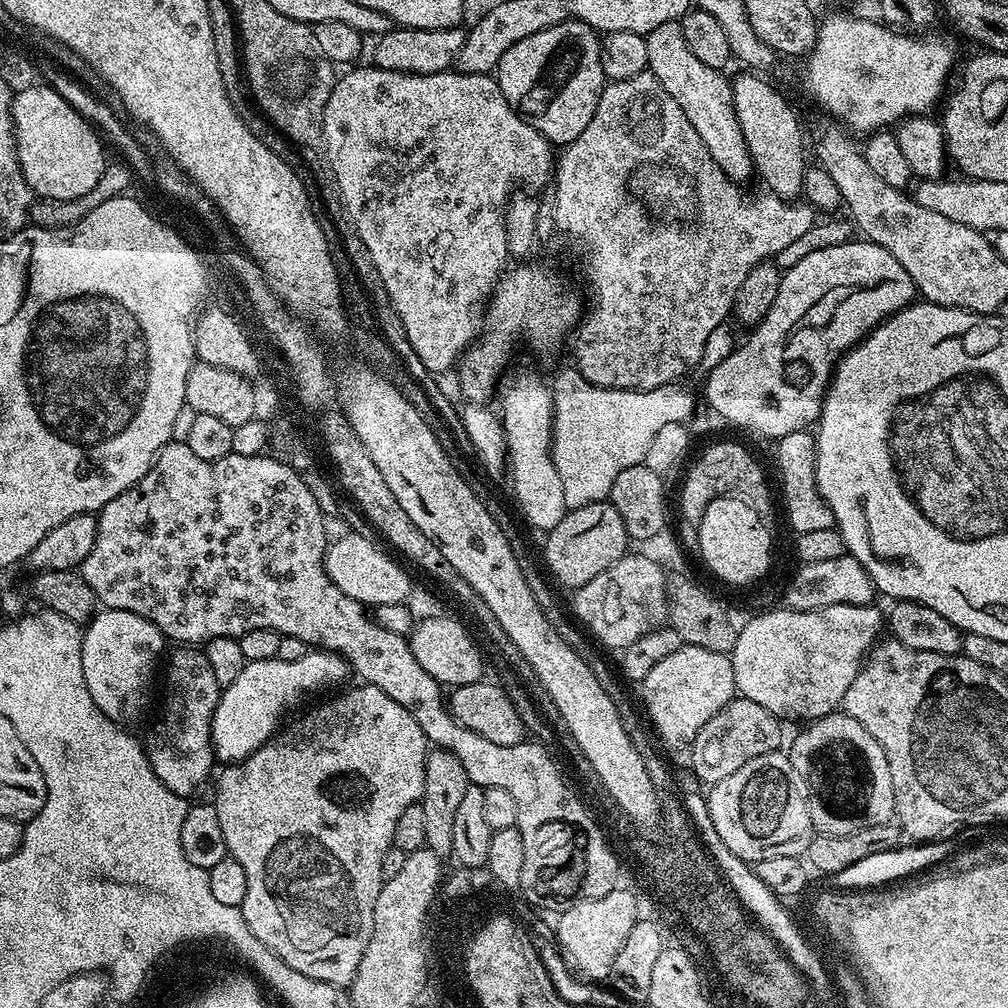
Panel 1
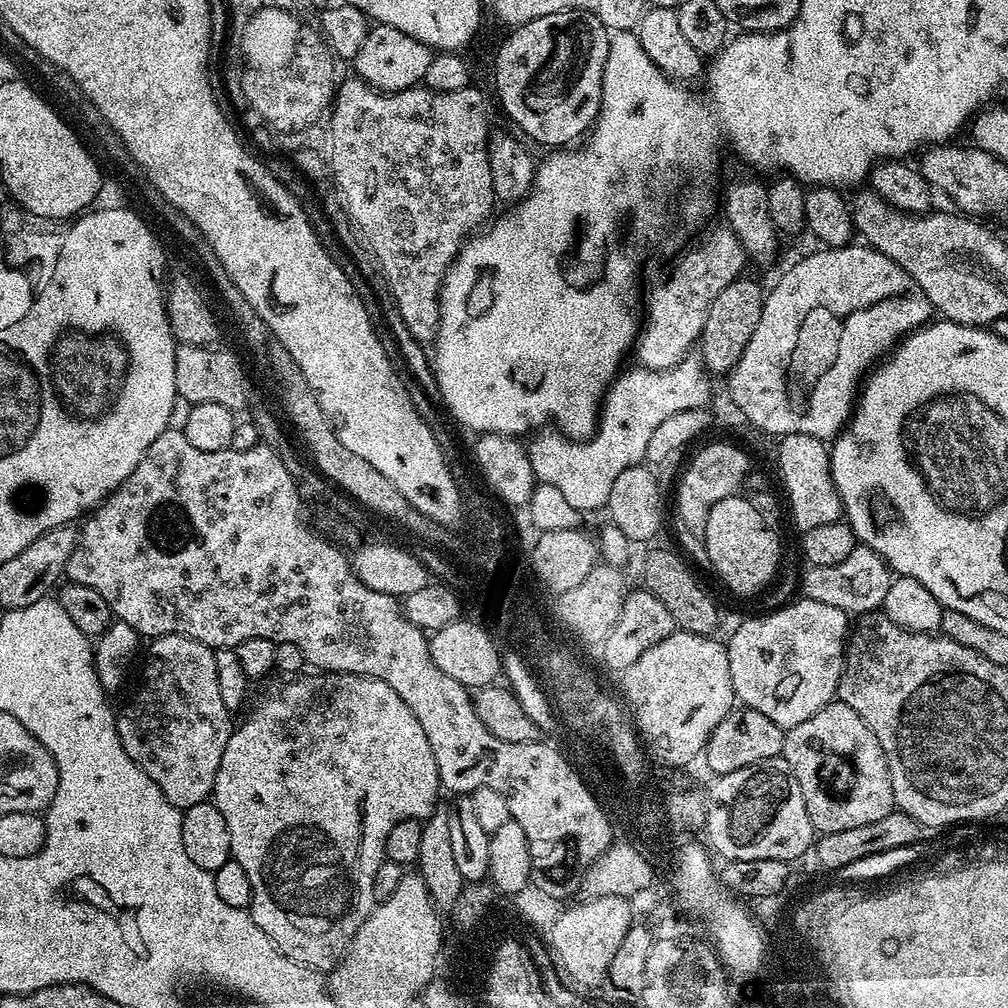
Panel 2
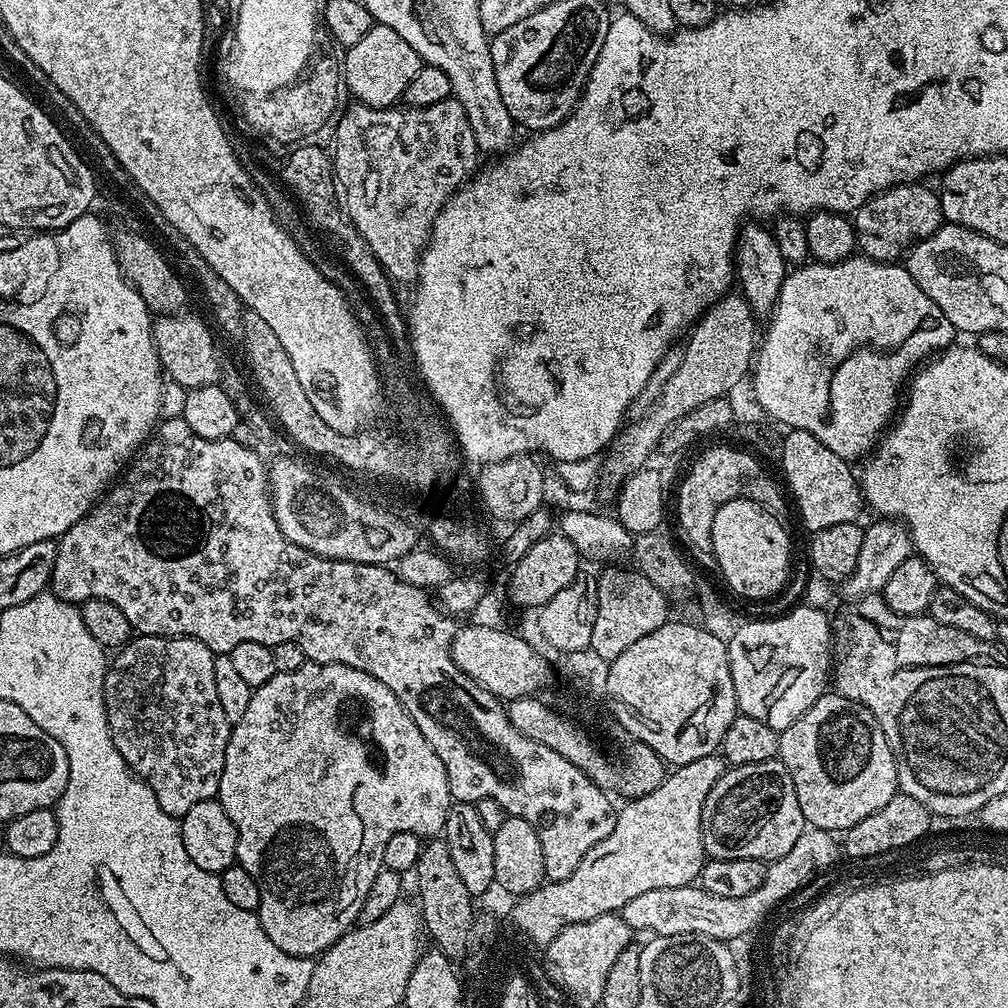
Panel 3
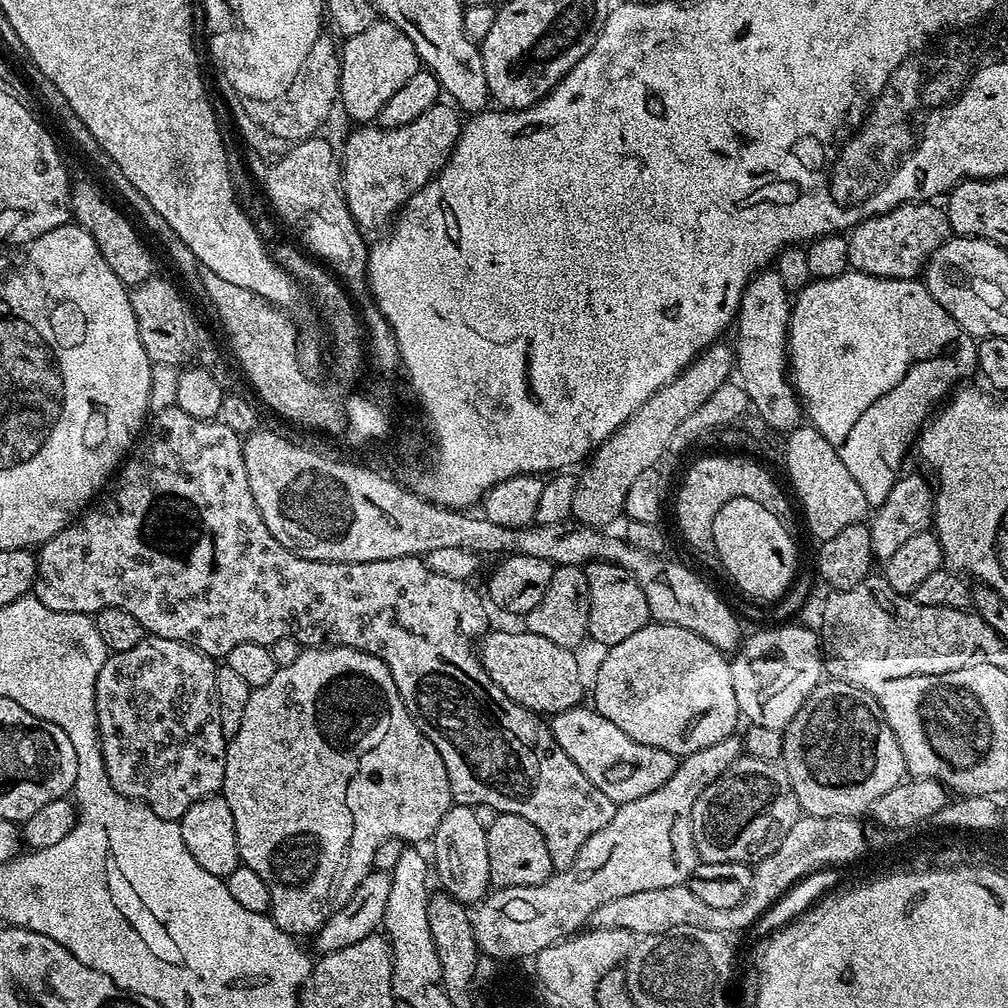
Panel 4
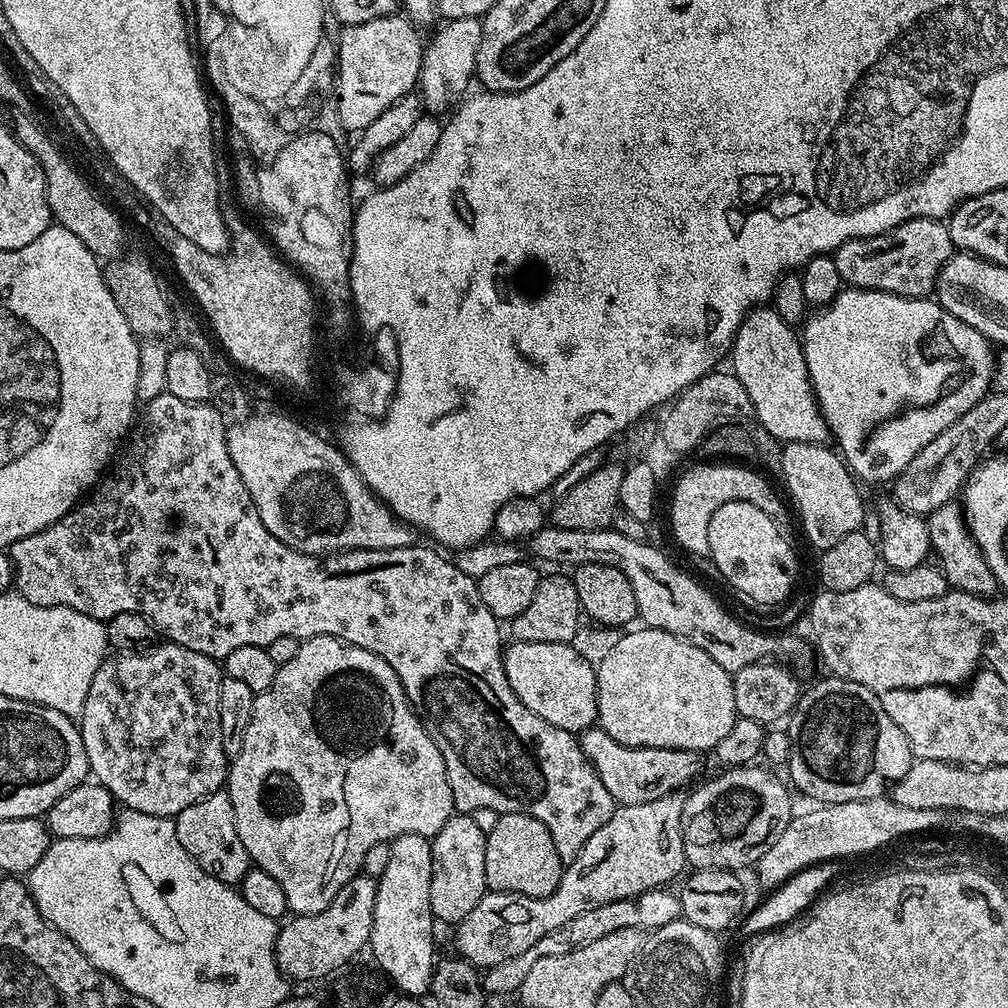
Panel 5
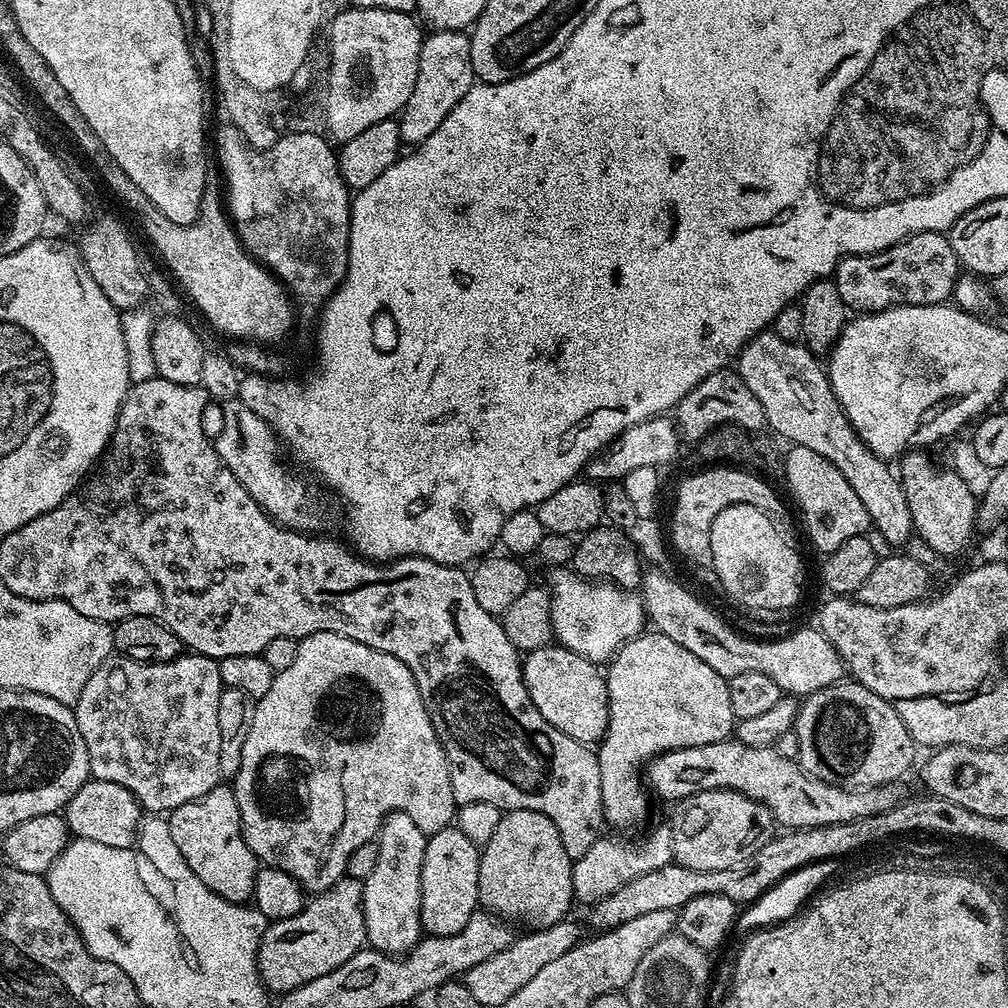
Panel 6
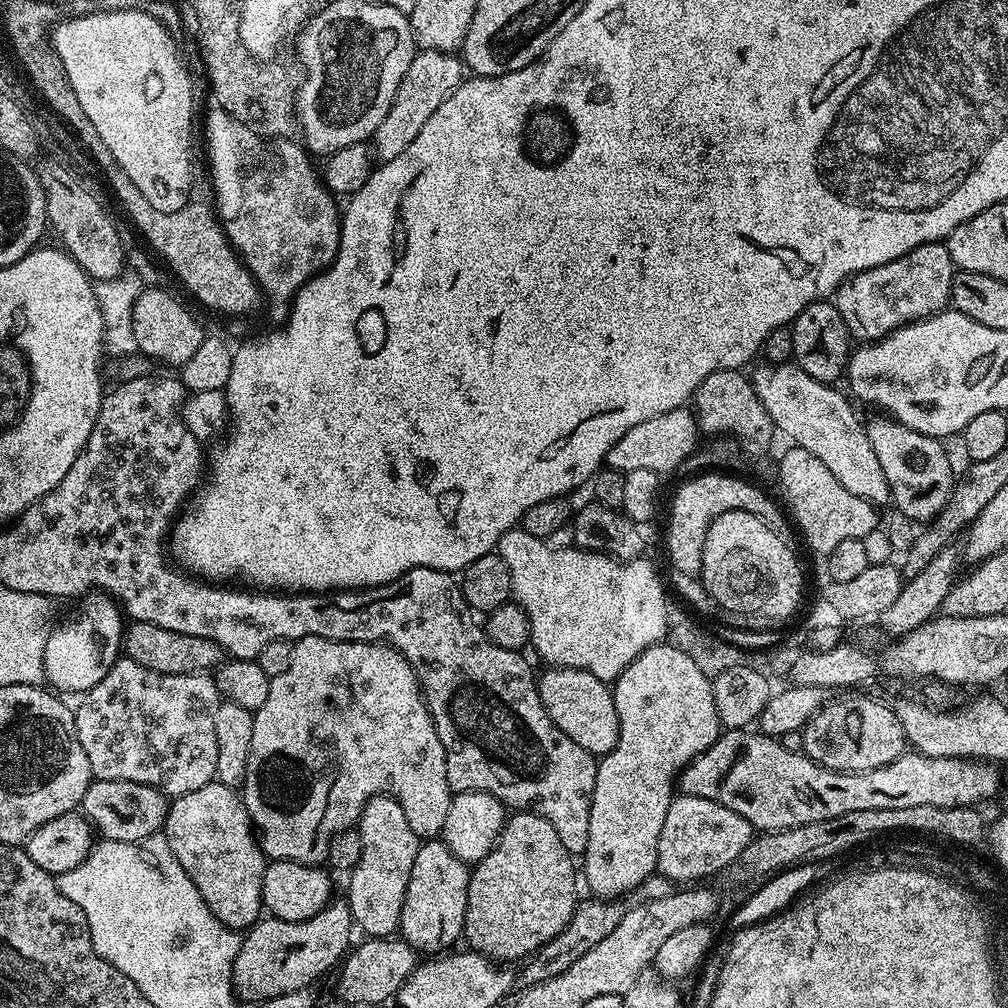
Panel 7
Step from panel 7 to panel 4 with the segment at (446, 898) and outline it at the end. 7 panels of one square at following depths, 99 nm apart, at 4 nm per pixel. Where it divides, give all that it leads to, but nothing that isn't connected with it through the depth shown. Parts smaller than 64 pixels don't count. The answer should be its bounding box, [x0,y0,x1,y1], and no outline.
[430,803,492,906]

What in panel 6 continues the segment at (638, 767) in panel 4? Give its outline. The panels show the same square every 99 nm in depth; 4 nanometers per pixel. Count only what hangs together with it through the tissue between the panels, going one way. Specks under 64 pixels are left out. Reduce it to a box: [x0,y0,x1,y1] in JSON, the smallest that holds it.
[646,738,902,830]

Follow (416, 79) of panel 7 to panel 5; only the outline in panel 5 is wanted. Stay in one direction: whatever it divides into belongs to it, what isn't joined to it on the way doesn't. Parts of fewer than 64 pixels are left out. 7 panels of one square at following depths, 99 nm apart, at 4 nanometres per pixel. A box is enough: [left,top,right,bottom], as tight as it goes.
[418,18,482,114]

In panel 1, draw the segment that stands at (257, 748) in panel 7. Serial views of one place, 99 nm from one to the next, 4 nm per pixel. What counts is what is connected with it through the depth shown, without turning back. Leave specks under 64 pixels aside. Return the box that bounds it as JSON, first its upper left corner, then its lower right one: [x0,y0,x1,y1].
[214,683,430,986]

